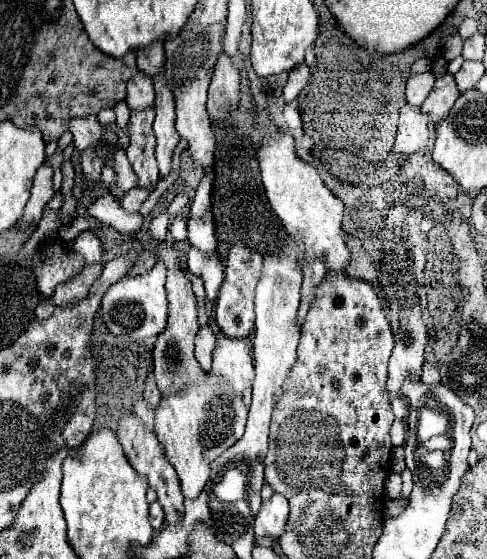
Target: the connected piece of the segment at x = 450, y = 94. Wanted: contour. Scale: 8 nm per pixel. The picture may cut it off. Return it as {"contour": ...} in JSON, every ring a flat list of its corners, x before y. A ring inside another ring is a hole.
{"contour":[[446,73,446,75,436,79,434,89,426,97,426,101,422,103,422,111,428,113,430,119,436,123,436,121,440,121,442,117,446,117,450,113,450,109,454,107,458,97,460,97,460,91,456,87,454,75]]}

